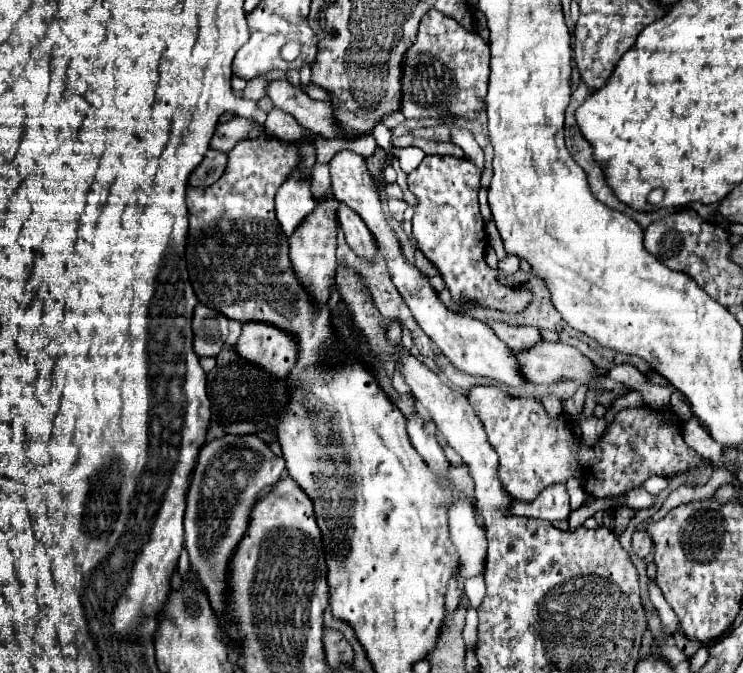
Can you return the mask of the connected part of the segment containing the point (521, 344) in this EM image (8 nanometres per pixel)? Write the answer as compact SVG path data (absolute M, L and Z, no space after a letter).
M492 320L488 326L494 330L494 334L504 344L508 344L510 348L516 348L516 350L536 346L538 340L542 340L538 328L532 328L532 326L510 326L510 324L504 324L500 320Z

